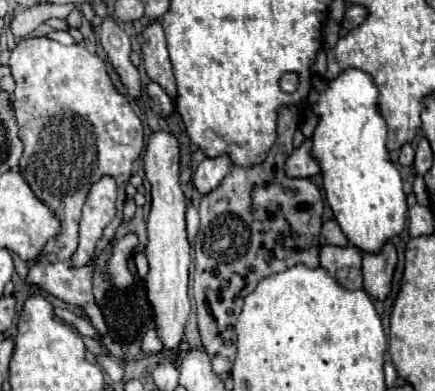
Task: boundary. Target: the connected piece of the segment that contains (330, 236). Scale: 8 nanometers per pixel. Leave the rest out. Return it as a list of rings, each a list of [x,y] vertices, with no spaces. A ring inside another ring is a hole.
[[[326,220],[326,222],[324,222],[322,232],[320,232],[320,240],[322,240],[322,242],[334,242],[334,244],[338,244],[338,246],[346,246],[346,244],[348,244],[346,234],[342,232],[342,228],[338,226],[336,220]]]

